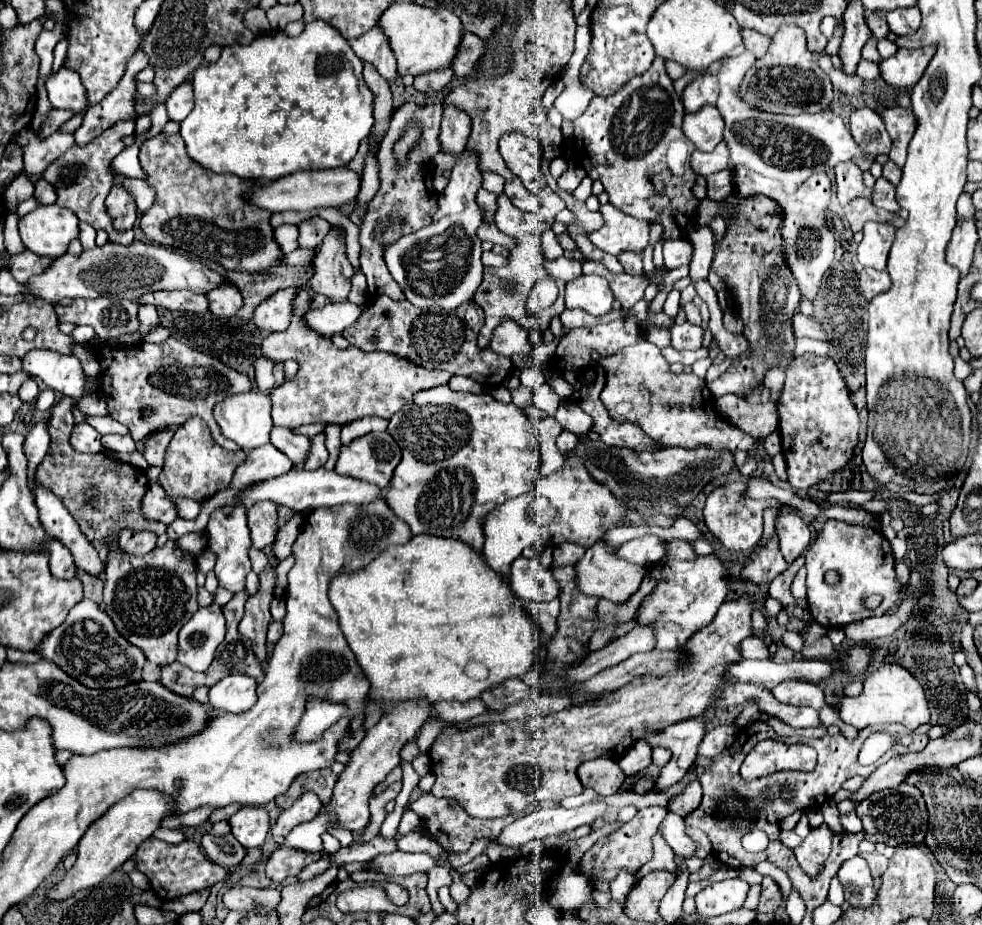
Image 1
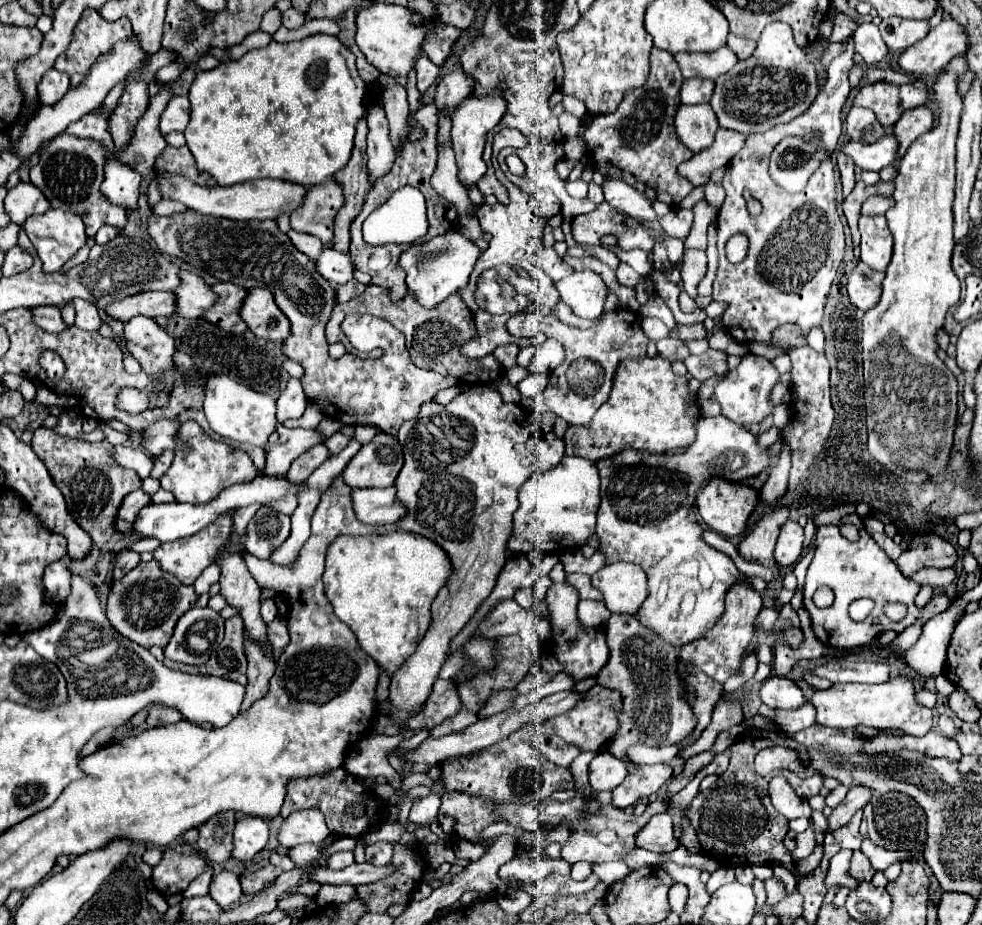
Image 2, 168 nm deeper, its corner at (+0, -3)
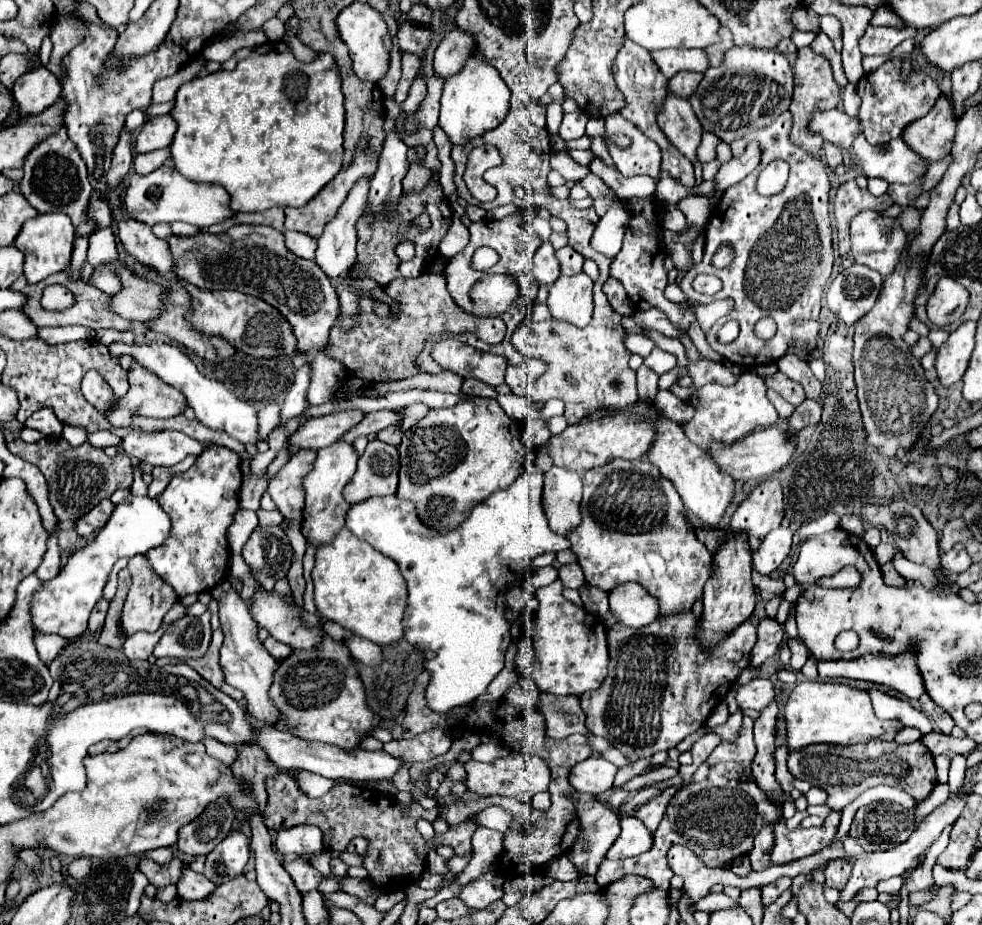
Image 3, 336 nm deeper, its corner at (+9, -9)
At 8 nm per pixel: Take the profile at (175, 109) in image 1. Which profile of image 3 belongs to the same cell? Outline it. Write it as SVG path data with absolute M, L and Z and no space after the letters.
M170 113L148 119L136 137L136 151L148 153L168 147L174 139L174 131L176 131L176 123Z

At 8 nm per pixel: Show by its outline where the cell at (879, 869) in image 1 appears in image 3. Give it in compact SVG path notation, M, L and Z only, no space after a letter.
M834 859L826 865L824 873L826 873L826 887L834 887L834 889L840 889L846 887L846 879L850 879L850 871L852 871L852 865L848 859Z

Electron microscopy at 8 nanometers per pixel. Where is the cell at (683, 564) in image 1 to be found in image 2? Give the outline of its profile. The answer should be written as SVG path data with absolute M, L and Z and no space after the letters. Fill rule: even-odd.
M701 417L695 443L681 455L653 455L625 449L613 457L599 459L595 465L601 475L601 503L595 529L599 551L605 555L605 563L635 563L649 579L649 597L637 619L649 625L675 649L699 639L715 625L723 611L723 597L741 573L731 557L701 541L703 529L697 525L693 511L695 493L711 477L727 477L729 481L759 477L771 465L769 451L759 447L757 437L745 427L725 417ZM699 559L705 559L713 571L715 579L709 587L703 587L699 581ZM663 579L667 579L669 589L665 601L659 603L657 591ZM687 593L695 595L695 607L691 613L681 613L681 601Z

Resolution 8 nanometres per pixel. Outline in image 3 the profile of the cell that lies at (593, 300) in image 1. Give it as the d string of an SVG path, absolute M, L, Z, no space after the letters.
M586 273L558 277L550 287L548 309L554 319L586 327L592 319L592 279Z

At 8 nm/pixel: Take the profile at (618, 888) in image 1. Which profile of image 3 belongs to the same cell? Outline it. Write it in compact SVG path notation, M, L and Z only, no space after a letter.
M562 855L562 857L558 857L558 859L552 859L552 861L548 863L546 875L554 877L554 879L558 879L558 881L576 881L576 879L580 877L578 871L576 871L576 867L574 867L570 861L566 861L566 855Z

